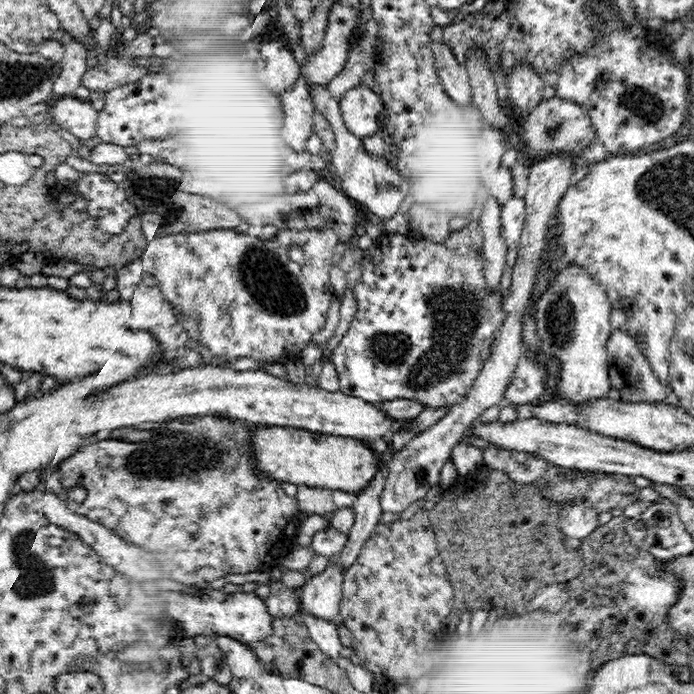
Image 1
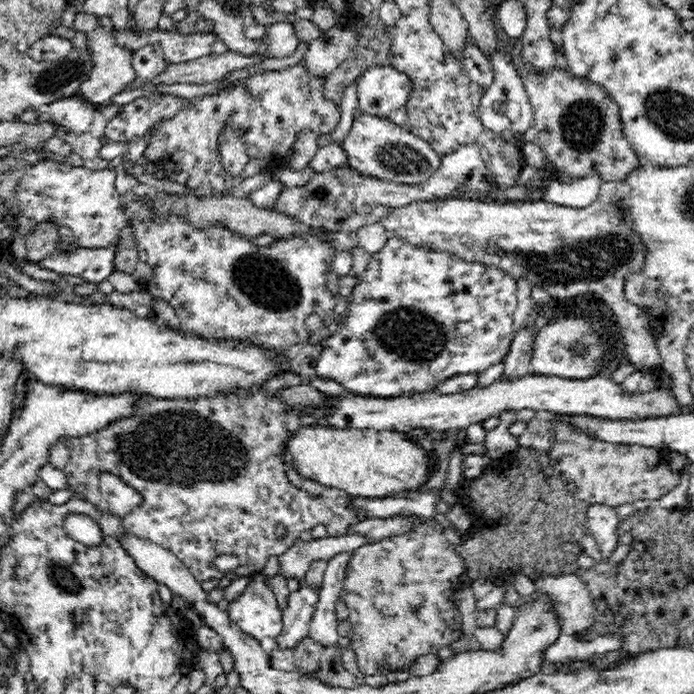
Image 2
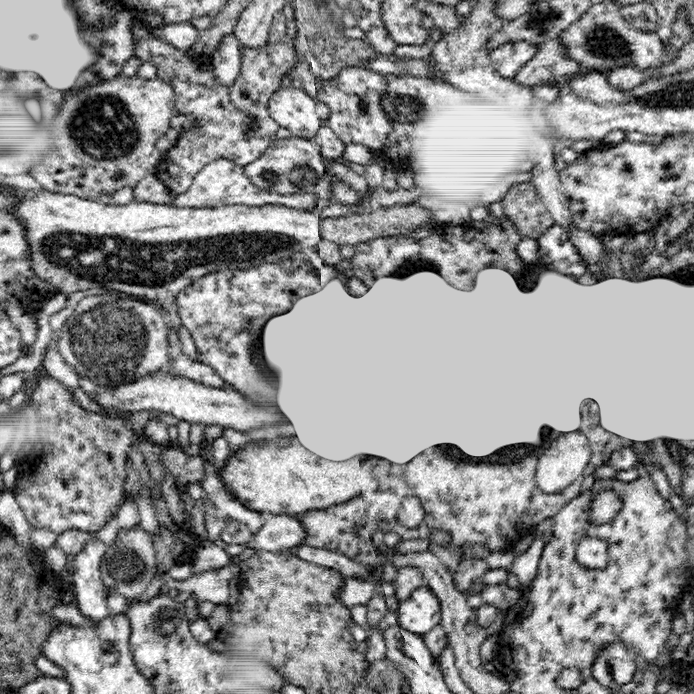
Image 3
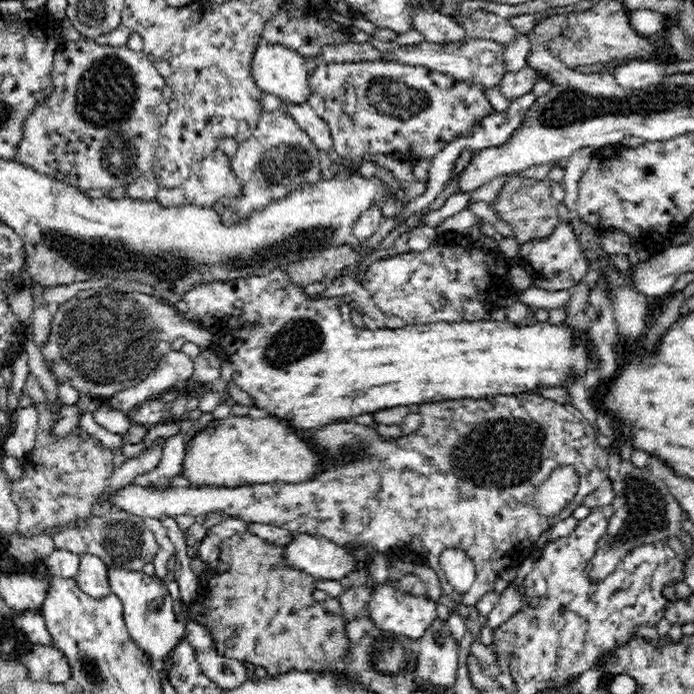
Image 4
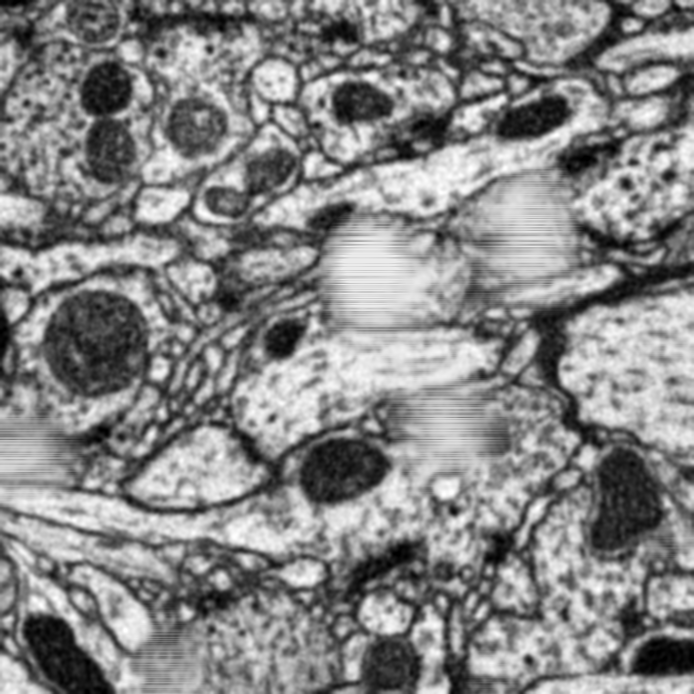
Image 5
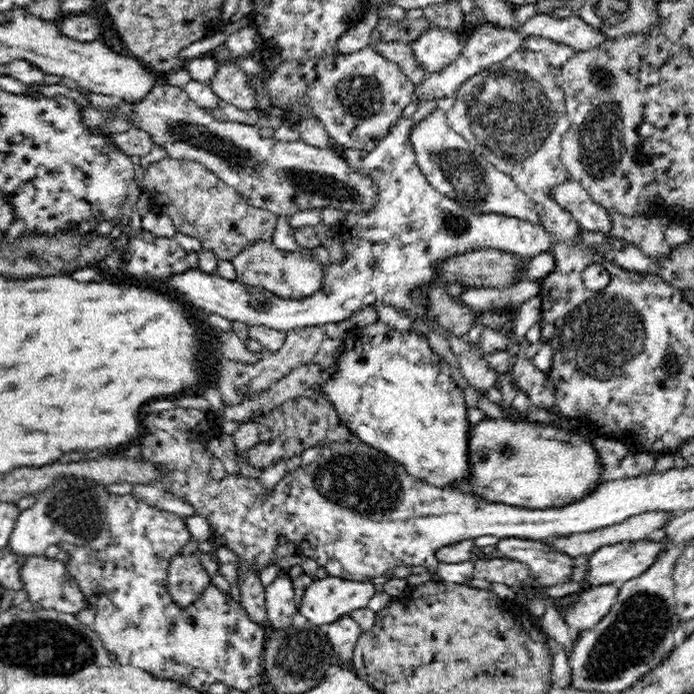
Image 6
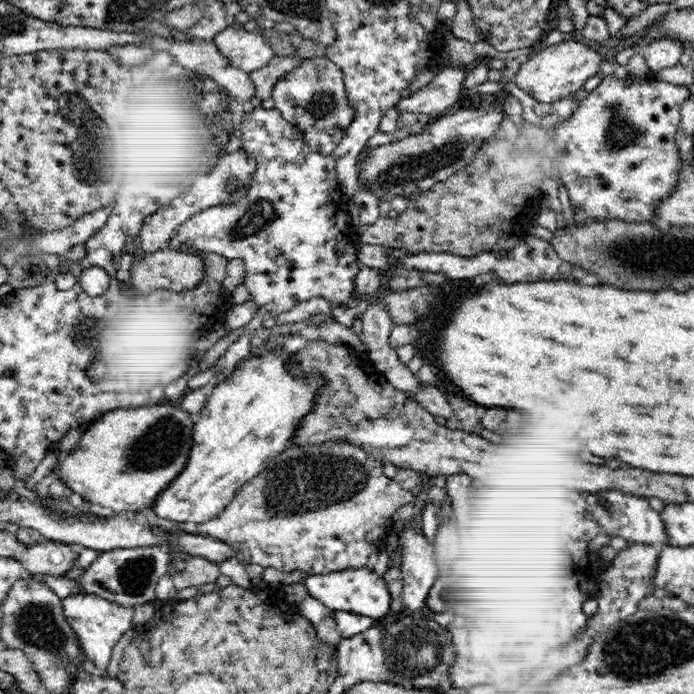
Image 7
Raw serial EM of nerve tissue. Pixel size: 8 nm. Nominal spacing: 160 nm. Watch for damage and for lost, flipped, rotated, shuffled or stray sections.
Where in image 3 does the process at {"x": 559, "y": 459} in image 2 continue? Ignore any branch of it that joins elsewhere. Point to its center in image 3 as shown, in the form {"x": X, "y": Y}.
{"x": 79, "y": 470}

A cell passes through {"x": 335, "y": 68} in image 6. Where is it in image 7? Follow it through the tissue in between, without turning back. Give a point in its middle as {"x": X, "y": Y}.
{"x": 314, "y": 99}

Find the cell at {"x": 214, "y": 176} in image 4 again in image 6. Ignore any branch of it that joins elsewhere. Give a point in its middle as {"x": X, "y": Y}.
{"x": 569, "y": 196}

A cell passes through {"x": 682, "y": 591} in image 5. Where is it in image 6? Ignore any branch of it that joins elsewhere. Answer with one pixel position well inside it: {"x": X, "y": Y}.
{"x": 47, "y": 581}

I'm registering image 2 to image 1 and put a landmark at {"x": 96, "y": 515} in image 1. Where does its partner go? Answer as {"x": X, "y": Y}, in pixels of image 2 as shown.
{"x": 103, "y": 508}

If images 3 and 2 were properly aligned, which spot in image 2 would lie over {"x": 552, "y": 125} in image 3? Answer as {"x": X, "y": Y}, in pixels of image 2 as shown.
{"x": 128, "y": 136}

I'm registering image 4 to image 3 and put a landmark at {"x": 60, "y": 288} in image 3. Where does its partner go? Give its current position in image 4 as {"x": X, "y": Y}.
{"x": 66, "y": 284}

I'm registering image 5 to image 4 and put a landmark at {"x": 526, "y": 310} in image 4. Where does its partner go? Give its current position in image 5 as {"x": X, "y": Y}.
{"x": 519, "y": 306}

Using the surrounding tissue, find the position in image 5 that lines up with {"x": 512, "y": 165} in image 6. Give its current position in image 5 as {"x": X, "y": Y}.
{"x": 192, "y": 175}

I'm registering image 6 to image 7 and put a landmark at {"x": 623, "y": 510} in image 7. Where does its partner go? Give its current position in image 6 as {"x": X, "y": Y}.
{"x": 75, "y": 508}

